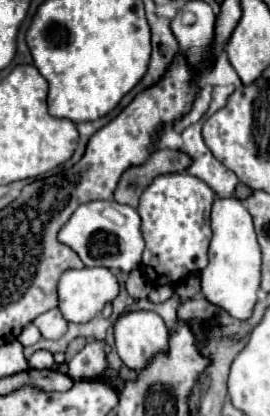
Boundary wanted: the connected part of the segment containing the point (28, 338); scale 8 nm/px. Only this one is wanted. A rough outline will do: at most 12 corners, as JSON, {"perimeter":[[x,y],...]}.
{"perimeter":[[34,324],[24,327],[17,339],[23,346],[32,346],[41,338]]}

